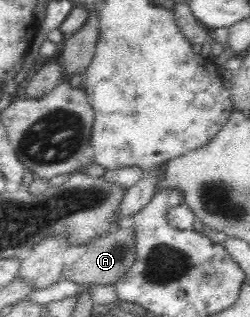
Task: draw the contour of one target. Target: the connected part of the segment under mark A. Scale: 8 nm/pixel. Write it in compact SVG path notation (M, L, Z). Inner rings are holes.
M129 224L110 230L95 242L87 245L85 253L71 266L64 266L61 277L78 285L113 285L127 272L135 260L133 236L133 229Z

